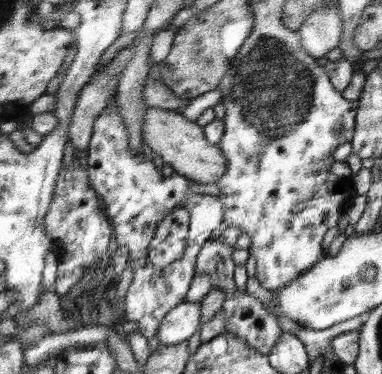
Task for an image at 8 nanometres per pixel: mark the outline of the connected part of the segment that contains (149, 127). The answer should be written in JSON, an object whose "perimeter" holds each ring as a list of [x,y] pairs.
{"perimeter":[[[148,107],[143,119],[143,135],[153,153],[160,155],[175,173],[196,183],[216,184],[227,173],[227,157],[221,148],[209,142],[203,127],[178,112]]]}

